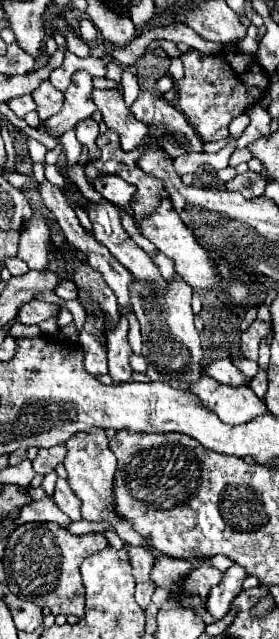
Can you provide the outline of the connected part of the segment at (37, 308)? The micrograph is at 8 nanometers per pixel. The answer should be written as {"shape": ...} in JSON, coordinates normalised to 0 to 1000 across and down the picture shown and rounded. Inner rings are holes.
{"shape":[[[125,471],[125,474],[90,474],[68,484],[68,505],[90,509],[118,509],[118,505],[154,505],[168,499],[190,499],[211,493],[226,480],[211,474],[176,474],[176,471]]]}

